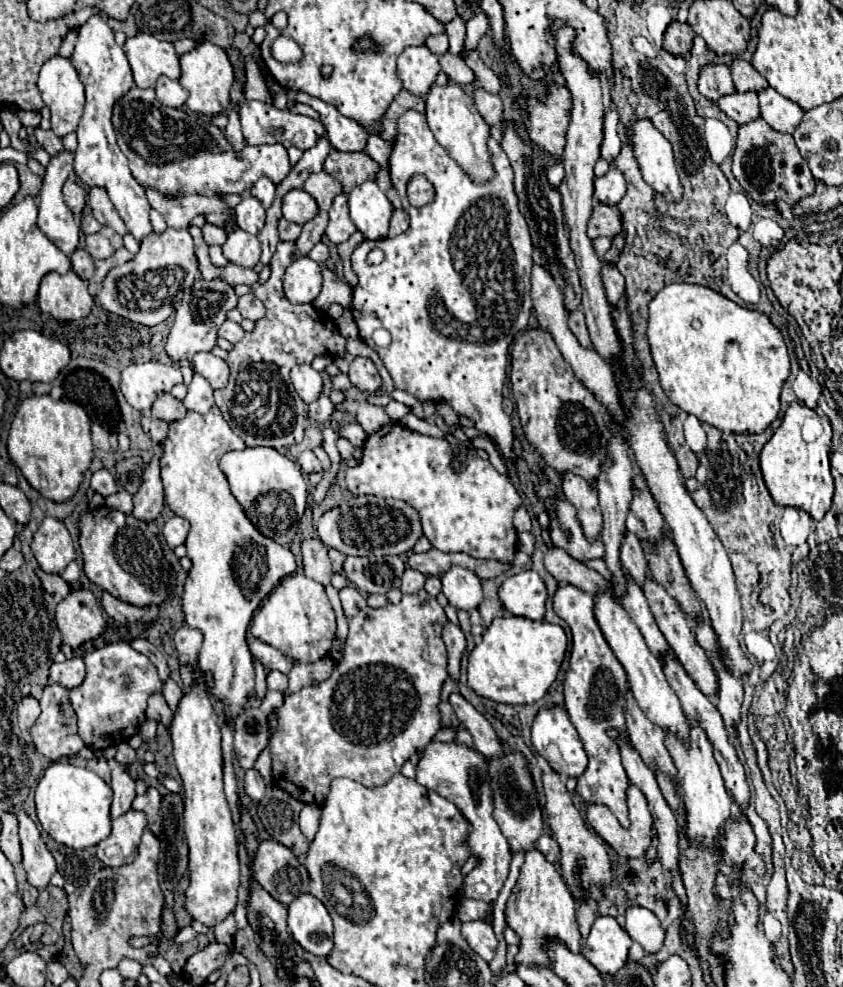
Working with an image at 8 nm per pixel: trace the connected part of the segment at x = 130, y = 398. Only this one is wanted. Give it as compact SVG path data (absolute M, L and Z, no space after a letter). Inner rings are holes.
M161 362L129 364L121 376L121 392L133 408L149 412L157 396L181 382L183 376L177 366L165 366Z

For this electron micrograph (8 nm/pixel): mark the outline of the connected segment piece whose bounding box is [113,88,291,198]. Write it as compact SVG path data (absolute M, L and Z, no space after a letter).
M131 88L113 108L113 126L119 148L129 158L129 170L137 172L139 184L153 188L165 198L181 198L193 192L223 198L227 194L241 194L261 176L279 184L291 172L287 150L281 144L245 144L243 150L235 150L209 116L189 112L187 108L161 106L153 88Z

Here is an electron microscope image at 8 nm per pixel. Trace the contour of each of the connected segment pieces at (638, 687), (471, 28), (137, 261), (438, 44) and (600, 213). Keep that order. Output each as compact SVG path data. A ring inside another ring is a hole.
M611 590L595 596L595 618L601 626L601 632L603 632L605 640L609 642L611 650L615 652L615 656L619 658L619 662L623 664L623 668L629 676L629 686L631 686L631 692L633 692L639 708L645 712L645 716L653 724L661 726L665 732L671 732L673 736L677 736L677 740L681 740L681 744L685 744L689 748L689 720L681 710L677 694L669 686L659 658L649 652L641 632L637 632L637 626L633 624L633 620L629 620L627 612L613 598Z
M477 12L477 16L473 16L473 20L467 22L467 38L465 38L465 50L473 50L477 48L479 38L485 34L489 22L485 20L485 12Z
M167 228L161 234L151 232L145 236L133 260L111 268L101 284L101 290L97 292L97 298L101 308L111 314L143 326L155 326L171 316L177 304L181 304L181 296L193 286L197 276L199 268L191 234L187 230Z
M437 34L437 36L427 38L427 48L429 48L433 54L437 54L437 56L445 54L445 52L447 52L447 48L449 48L447 36L445 36L445 34Z
M595 202L593 214L591 214L591 220L589 220L589 230L587 230L589 238L599 238L599 236L613 238L621 232L623 232L623 226L621 226L619 210L613 208L613 206Z

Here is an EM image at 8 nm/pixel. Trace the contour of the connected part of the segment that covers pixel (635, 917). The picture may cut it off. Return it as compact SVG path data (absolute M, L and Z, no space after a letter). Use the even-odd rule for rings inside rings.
M629 906L625 910L625 930L649 954L655 954L663 946L665 930L657 916L643 906Z

